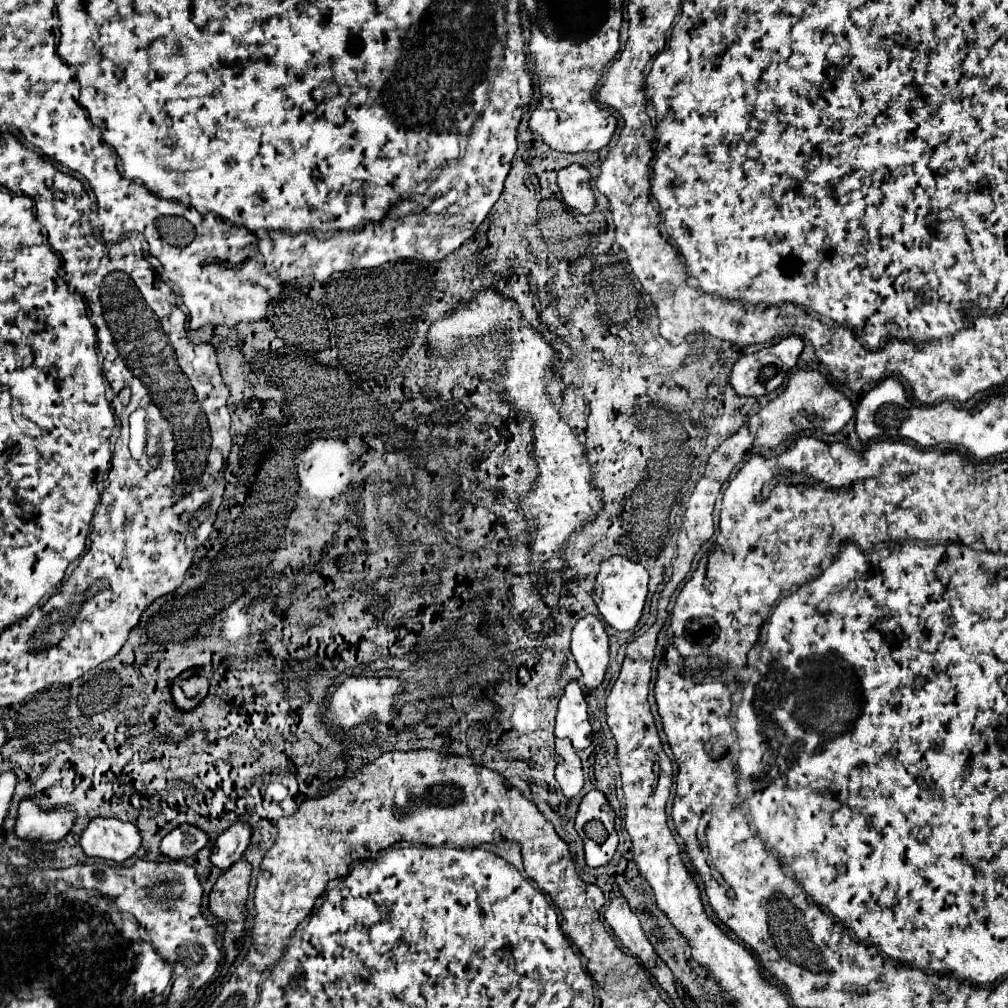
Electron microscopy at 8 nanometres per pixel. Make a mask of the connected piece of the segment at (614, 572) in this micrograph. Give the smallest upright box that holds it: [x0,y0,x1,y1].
[592,555,648,631]

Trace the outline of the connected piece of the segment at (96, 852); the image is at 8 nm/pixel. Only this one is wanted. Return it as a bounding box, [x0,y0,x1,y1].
[80,817,142,863]

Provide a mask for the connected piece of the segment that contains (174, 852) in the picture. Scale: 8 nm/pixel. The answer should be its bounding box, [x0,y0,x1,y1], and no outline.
[160,823,208,861]

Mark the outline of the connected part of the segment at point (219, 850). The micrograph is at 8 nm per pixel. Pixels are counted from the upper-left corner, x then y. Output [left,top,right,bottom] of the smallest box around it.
[210,823,252,871]

